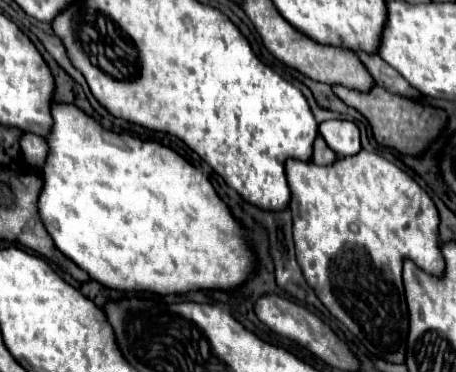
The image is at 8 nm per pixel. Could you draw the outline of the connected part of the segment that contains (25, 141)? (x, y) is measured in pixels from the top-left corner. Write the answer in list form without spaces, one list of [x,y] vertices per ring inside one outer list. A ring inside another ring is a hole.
[[[21,133],[19,147],[21,147],[21,153],[31,167],[43,165],[45,157],[47,157],[47,143],[43,141],[43,137],[37,137],[35,133]]]

